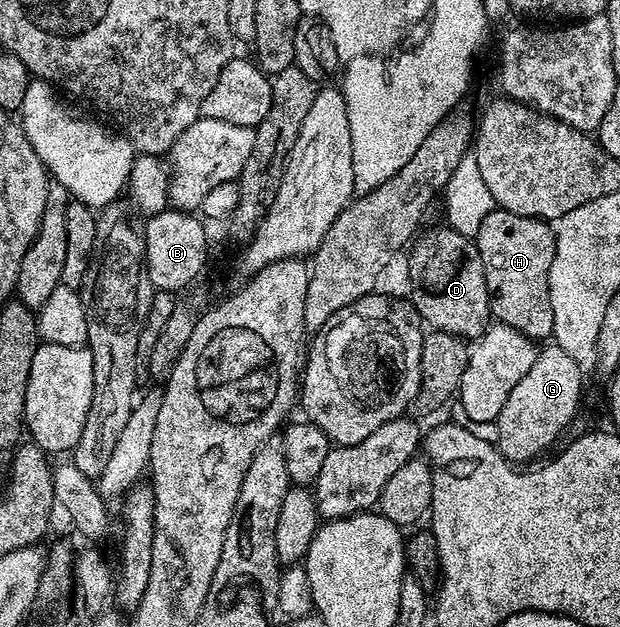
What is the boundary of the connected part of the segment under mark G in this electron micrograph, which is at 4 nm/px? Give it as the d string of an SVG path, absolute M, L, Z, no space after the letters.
M549 342L538 351L531 370L519 378L495 421L495 443L506 460L521 466L524 460L533 460L540 452L554 447L561 431L572 423L582 403L581 376L583 369L559 345Z

